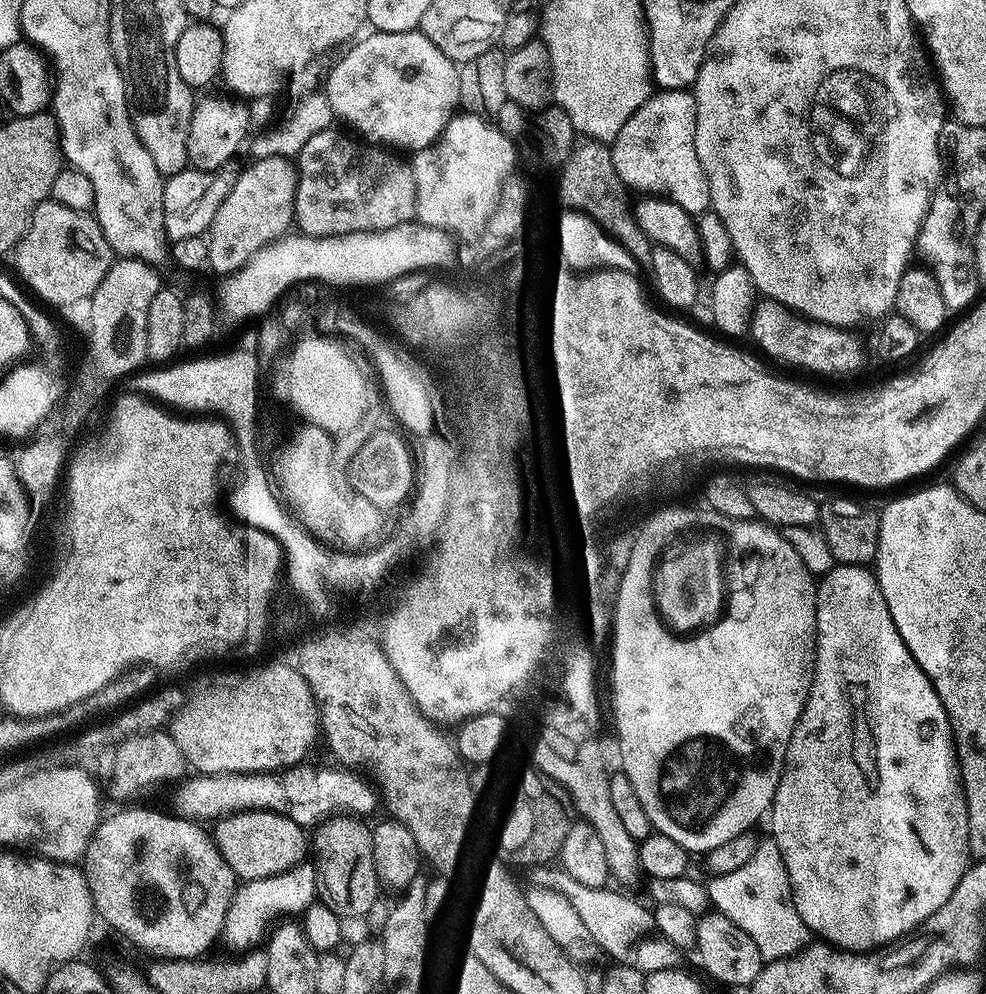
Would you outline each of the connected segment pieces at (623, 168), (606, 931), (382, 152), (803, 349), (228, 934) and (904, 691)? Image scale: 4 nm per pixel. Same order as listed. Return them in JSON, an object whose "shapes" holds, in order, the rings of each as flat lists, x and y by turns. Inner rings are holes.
{"shapes":[[[660,90,649,95,648,101,630,118,630,122,626,122,626,126,622,126,615,140,611,141,614,170,618,170,618,178,629,189,638,188,640,192,673,200,693,218,699,217,699,212,707,213,712,206,710,182,706,178,702,162,698,160,698,150,694,144,695,134,696,98,691,91]],[[536,866,531,872,532,880,536,883,533,885,537,889,564,896,570,906,578,910,578,918,582,918,589,939,606,955,613,956,611,959,615,963,637,968,645,974,681,967,681,949,676,948,670,938,656,929,653,909,647,903,639,904,634,897,627,896,624,892,612,892,611,887,582,886,582,882,570,878,570,874,559,866]],[[335,130,319,132,295,157,296,197,292,214,295,227,300,227,305,237,390,232,407,225,407,220,415,215,416,187,411,167,383,147,348,136]],[[767,298,757,299,756,309,752,312,750,340,753,340,762,351,784,364,793,364,796,368,809,368,812,372,825,372,828,376,840,376,843,372,852,372,860,364,864,352,855,340,853,333,844,328,831,328,828,324,818,324,804,316,791,312,786,306]],[[299,862,290,870,270,878,245,880,237,887,224,919,223,939,229,940,239,950,248,950,265,937,268,922,278,912,303,913,317,899,315,863]],[[837,564,819,577,816,589,816,672,812,676,808,701,786,750,784,771,780,773,778,790,770,809,771,820,770,836,782,850,794,906,798,914,802,914,802,922,806,922,813,937,845,952,880,950,915,932,942,906,942,902,946,902,946,898,950,898,950,894,954,894,954,886,962,882,962,874,970,866,968,807,948,715,930,678,926,678,922,666,914,662,914,654,906,650,906,642,902,642,894,618,890,618,890,606,886,606,886,598,882,598,875,575,859,564]]]}

